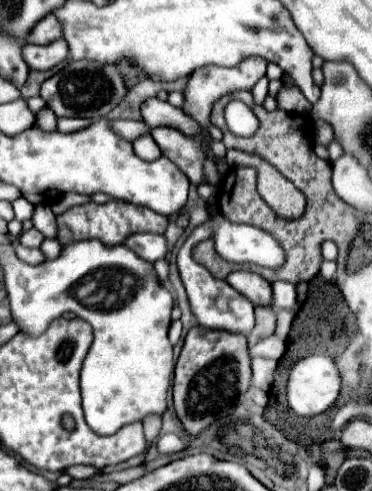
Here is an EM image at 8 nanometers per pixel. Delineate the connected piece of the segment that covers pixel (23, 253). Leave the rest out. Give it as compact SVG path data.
M20 244L16 246L16 256L20 260L24 260L26 264L40 264L40 262L44 262L44 256L42 256L42 252L38 248L24 248Z

